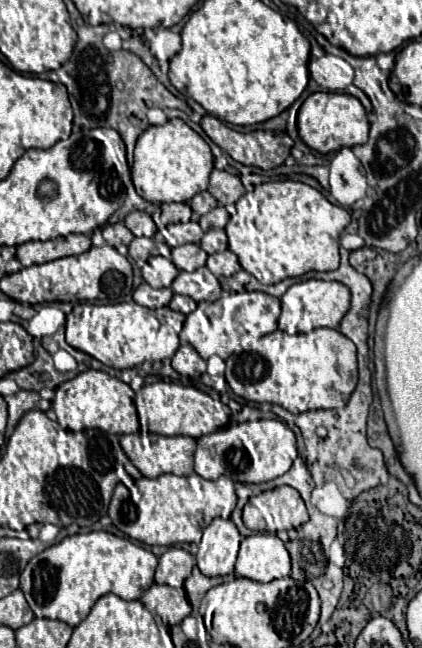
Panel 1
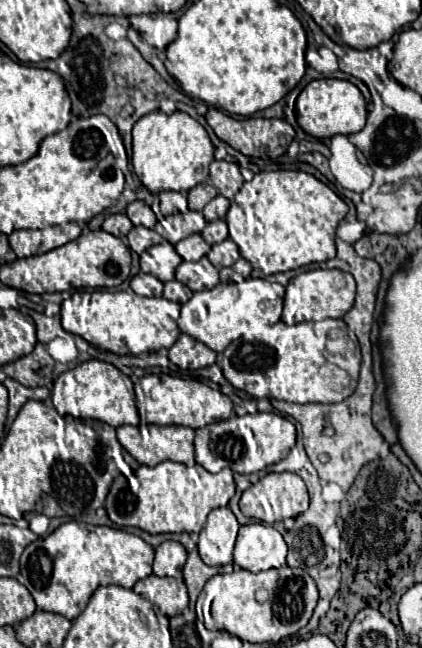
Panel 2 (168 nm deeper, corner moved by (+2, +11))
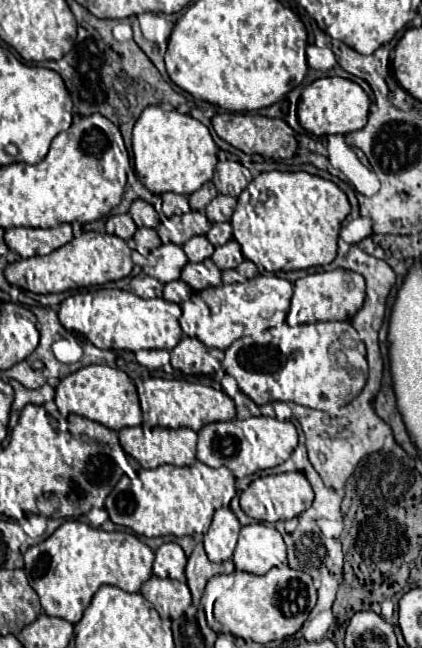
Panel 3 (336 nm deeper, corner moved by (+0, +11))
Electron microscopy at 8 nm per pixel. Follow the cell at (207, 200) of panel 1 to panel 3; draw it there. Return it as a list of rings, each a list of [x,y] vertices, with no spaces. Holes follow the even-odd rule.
[[[210,181],[204,183],[198,191],[194,191],[192,195],[189,195],[188,201],[190,209],[192,209],[192,211],[204,211],[204,207],[206,207],[216,195],[218,195],[216,187],[214,187]]]

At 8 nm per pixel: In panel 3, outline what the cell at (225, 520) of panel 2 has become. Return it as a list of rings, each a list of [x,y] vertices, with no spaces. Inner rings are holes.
[[[226,507],[216,509],[212,525],[204,535],[204,549],[210,561],[220,563],[232,557],[238,541],[238,531],[240,531],[240,523],[230,509]]]

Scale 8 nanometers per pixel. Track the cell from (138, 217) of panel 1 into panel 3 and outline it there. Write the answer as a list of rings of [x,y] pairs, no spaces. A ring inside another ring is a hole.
[[[138,199],[138,201],[132,203],[132,207],[130,207],[130,217],[134,219],[134,223],[136,223],[138,227],[152,227],[152,229],[156,229],[158,223],[160,223],[158,213],[154,211],[154,207],[152,207],[150,203],[142,201],[142,199]]]

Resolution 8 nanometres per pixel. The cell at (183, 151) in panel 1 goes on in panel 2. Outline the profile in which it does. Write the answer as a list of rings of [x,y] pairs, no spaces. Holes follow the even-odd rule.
[[[152,111],[136,121],[132,139],[132,167],[148,191],[186,193],[208,179],[208,165],[214,159],[214,145],[206,129],[188,113],[174,111],[172,115],[166,115],[162,111]]]

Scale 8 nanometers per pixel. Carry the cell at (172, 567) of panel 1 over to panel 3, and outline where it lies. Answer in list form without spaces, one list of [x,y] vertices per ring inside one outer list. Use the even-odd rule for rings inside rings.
[[[164,543],[156,551],[154,575],[186,581],[184,567],[186,567],[186,555],[184,555],[184,551],[182,551],[182,547],[178,543]]]

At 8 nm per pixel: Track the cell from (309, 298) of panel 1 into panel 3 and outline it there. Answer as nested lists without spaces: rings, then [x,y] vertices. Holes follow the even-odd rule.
[[[334,269],[322,273],[310,273],[294,283],[292,305],[288,311],[288,325],[316,323],[316,321],[348,321],[364,303],[364,277],[352,271]]]

